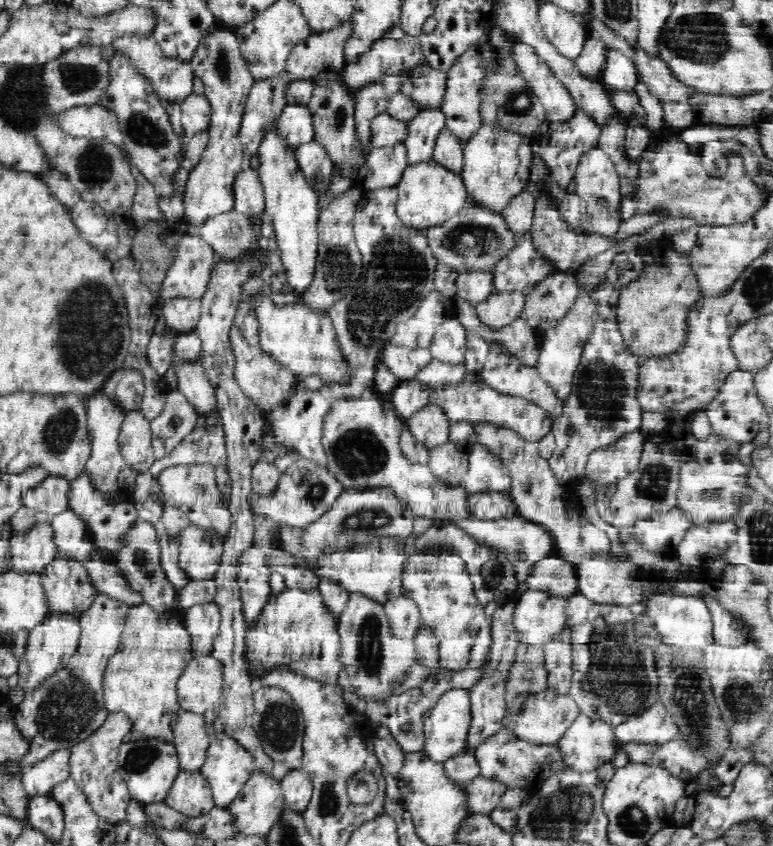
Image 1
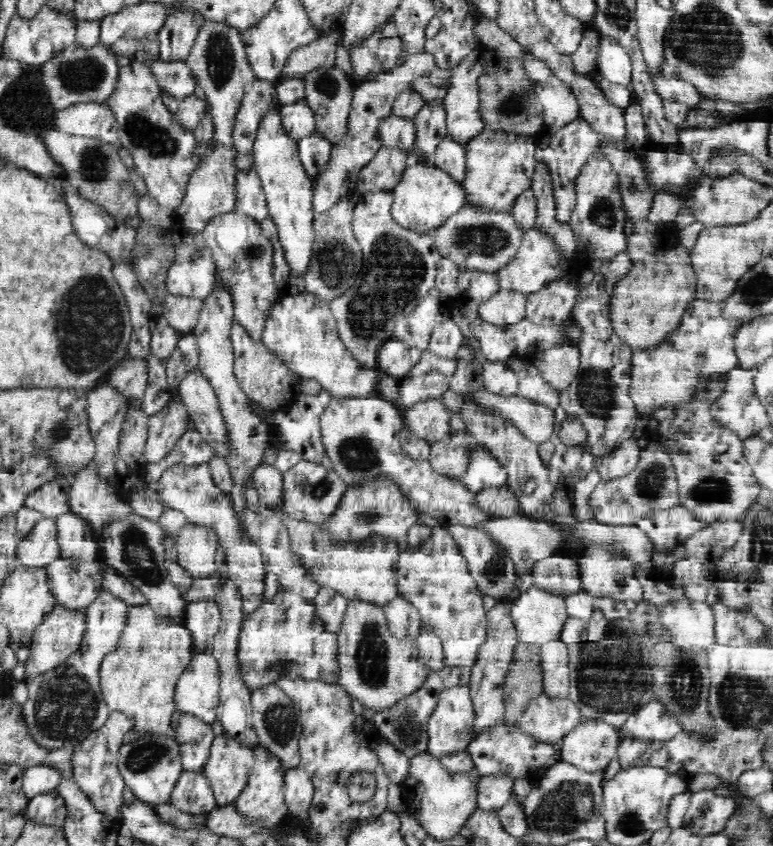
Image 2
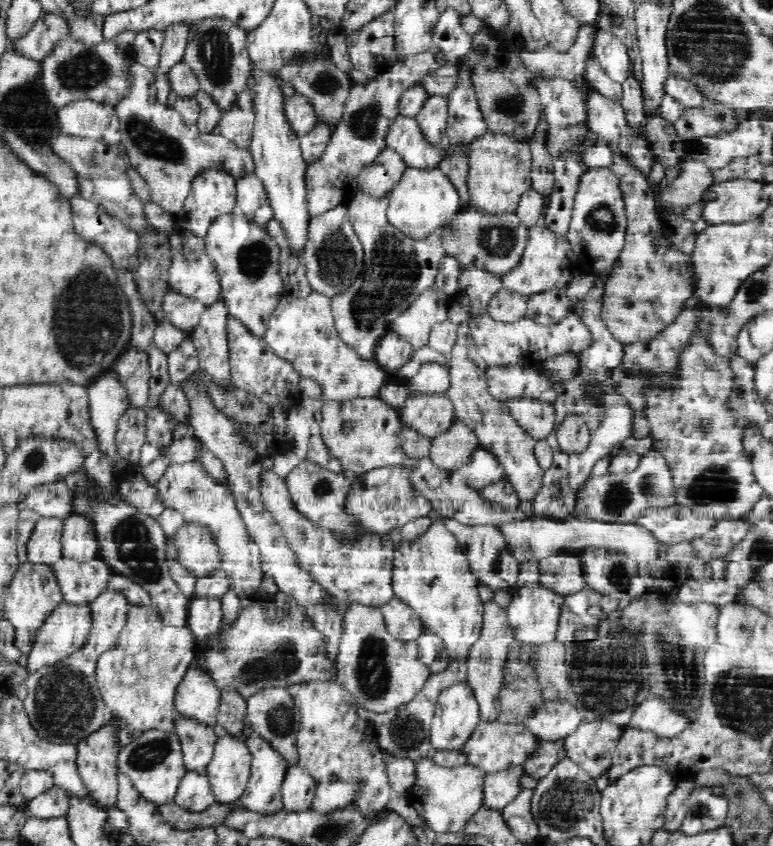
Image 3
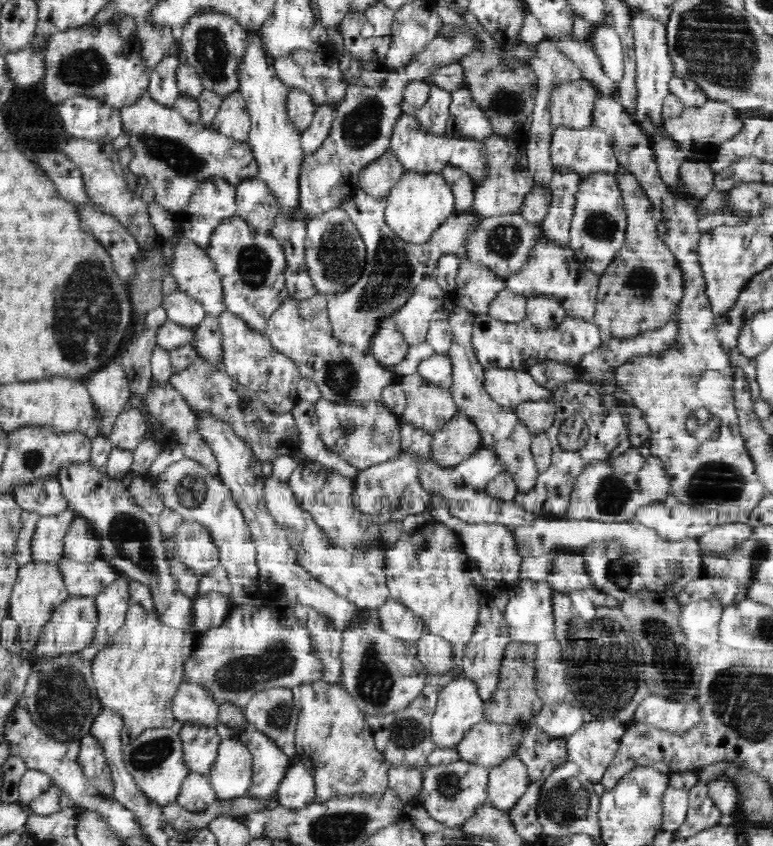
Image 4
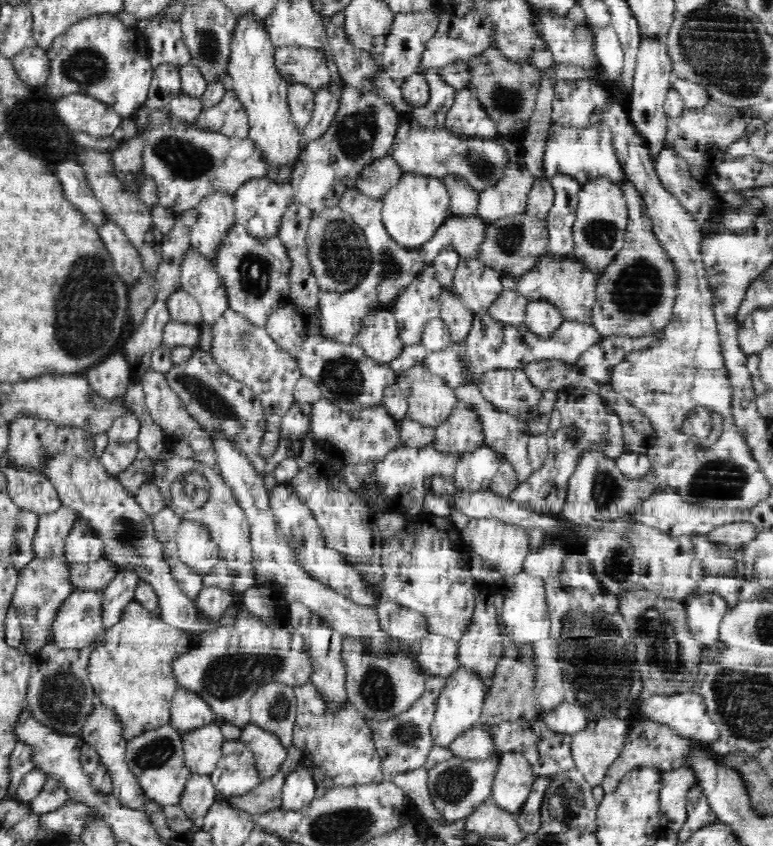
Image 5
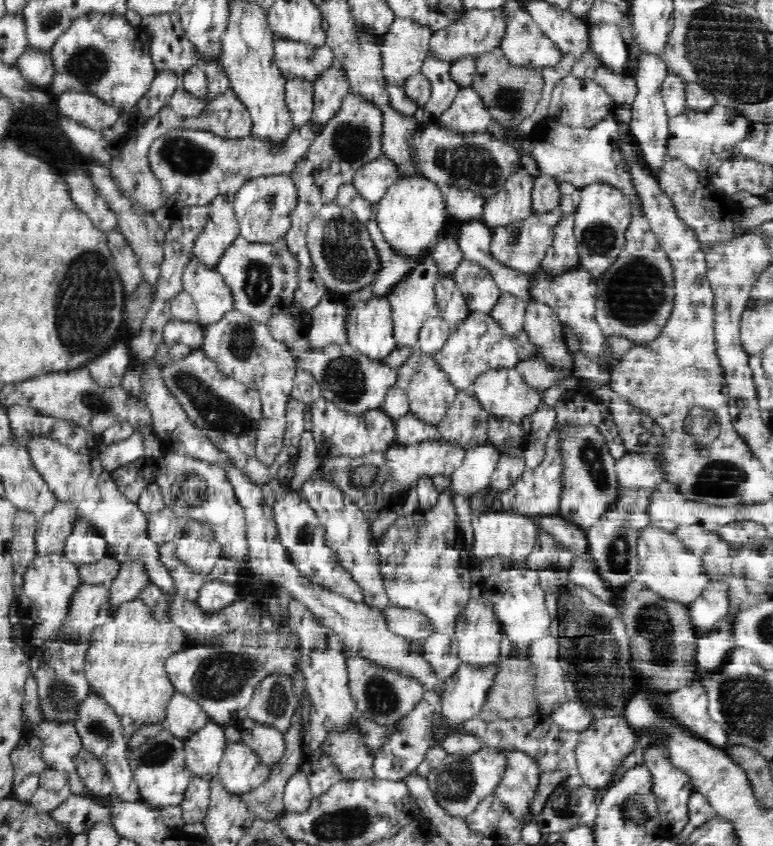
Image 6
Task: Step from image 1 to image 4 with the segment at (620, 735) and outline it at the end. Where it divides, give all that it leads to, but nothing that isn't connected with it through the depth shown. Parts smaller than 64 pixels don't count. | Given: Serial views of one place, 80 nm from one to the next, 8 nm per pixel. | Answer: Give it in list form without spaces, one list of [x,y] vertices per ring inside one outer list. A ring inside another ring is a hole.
[[[652,694],[642,699],[632,722],[651,725],[669,734],[682,734],[697,725],[700,719],[697,701],[672,702]]]

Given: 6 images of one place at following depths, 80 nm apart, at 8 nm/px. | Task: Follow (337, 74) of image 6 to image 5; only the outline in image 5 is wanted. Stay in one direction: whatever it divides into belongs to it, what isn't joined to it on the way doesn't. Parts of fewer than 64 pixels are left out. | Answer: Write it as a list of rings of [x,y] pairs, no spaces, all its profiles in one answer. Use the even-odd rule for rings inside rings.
[[[340,88],[329,89],[328,91],[325,89],[315,96],[312,118],[308,126],[300,130],[304,144],[308,145],[310,142],[316,142],[316,140],[322,138],[323,134],[326,134],[326,130],[330,128],[330,124],[332,124],[339,108],[341,90]]]

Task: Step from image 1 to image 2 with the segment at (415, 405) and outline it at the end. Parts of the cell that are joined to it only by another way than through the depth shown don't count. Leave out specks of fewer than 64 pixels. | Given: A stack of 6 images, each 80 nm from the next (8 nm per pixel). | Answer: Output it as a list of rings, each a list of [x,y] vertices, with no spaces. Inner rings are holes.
[[[437,372],[420,377],[408,376],[400,380],[398,396],[394,403],[403,414],[418,402],[438,399],[448,389],[448,378]]]

